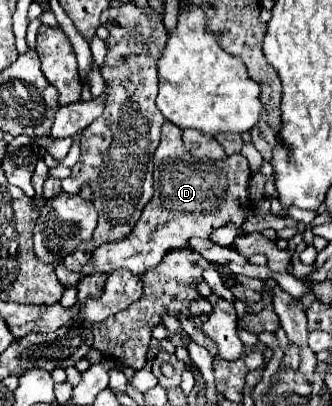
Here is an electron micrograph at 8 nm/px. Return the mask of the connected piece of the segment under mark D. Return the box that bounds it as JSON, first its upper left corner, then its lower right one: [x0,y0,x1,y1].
[93,121,247,277]

